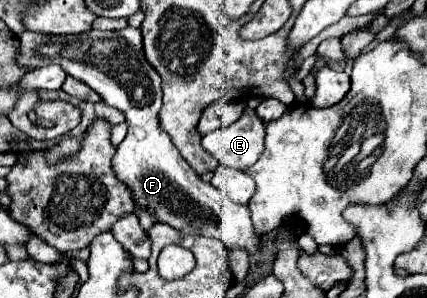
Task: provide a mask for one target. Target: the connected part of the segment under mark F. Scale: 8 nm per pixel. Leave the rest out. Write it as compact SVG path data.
M124 27L120 31L86 31L80 35L44 35L24 31L20 35L18 63L34 69L56 63L68 75L92 87L106 105L124 113L128 133L116 149L112 169L132 191L138 209L152 211L156 223L170 225L180 231L180 235L210 235L220 239L226 249L244 249L250 255L258 251L262 235L254 229L248 205L230 201L212 183L202 181L202 177L188 167L170 137L160 129L160 75L144 57L142 35L138 29Z

